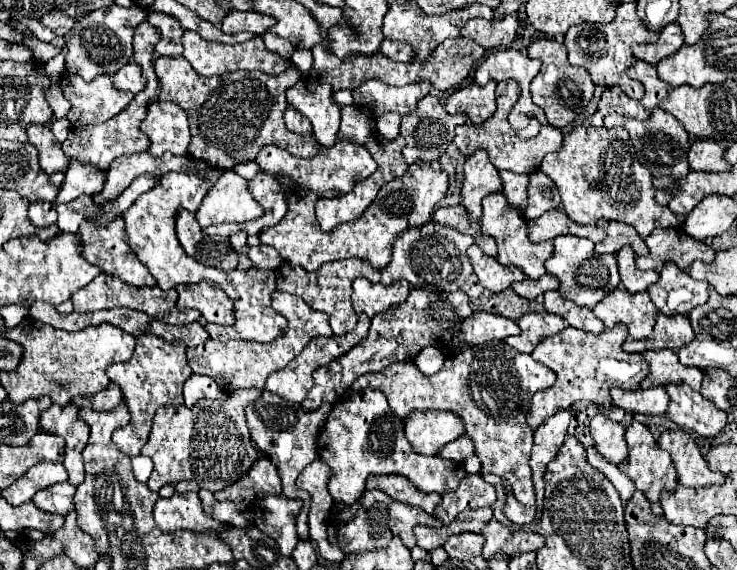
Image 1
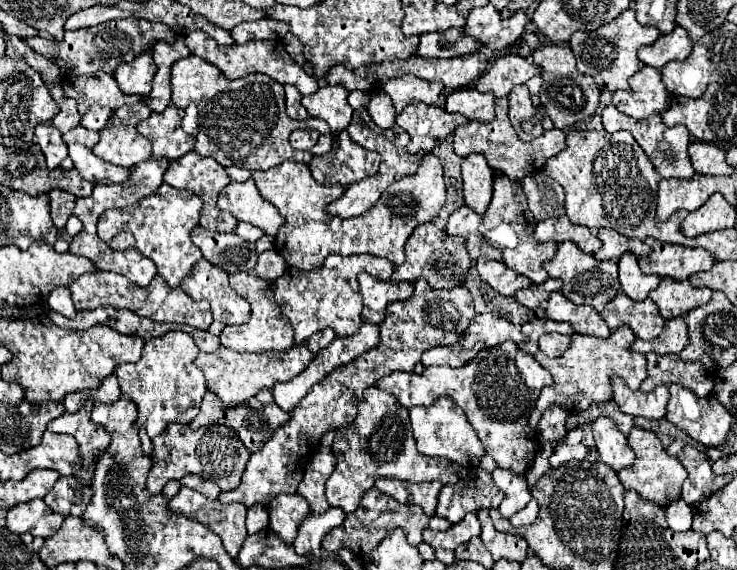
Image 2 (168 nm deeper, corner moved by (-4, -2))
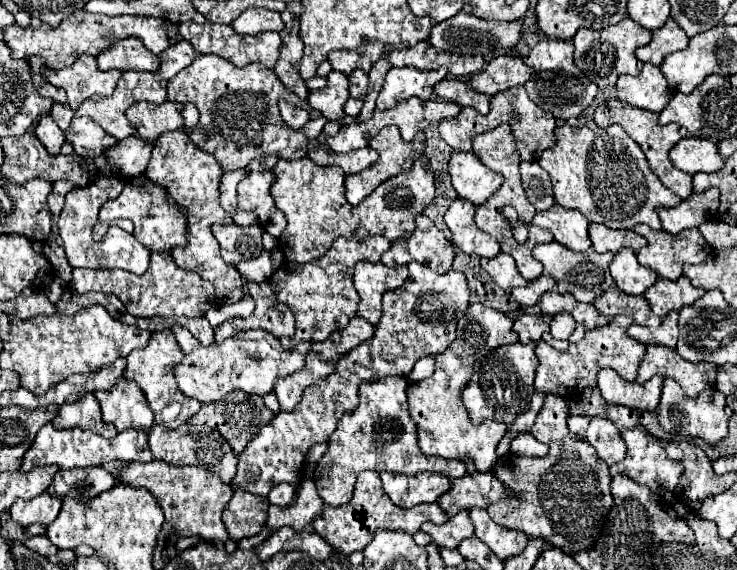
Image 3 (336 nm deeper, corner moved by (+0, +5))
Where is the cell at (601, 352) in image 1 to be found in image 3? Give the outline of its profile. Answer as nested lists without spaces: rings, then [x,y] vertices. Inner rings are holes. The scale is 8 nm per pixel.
[[[617,316],[607,326],[587,330],[583,340],[579,340],[577,344],[569,344],[565,352],[555,350],[543,340],[537,342],[535,354],[539,358],[539,368],[535,376],[535,392],[557,394],[565,400],[579,398],[585,388],[593,388],[597,384],[597,372],[605,366],[613,368],[625,380],[635,380],[639,364],[645,356],[645,346],[627,334],[627,328],[631,324],[633,324],[631,316]]]

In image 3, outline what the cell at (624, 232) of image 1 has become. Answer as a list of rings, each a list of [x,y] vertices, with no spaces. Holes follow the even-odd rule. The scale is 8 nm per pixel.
[[[591,224],[589,226],[589,238],[593,242],[595,252],[619,252],[621,248],[639,250],[647,244],[647,240],[633,230],[611,230],[603,224]]]

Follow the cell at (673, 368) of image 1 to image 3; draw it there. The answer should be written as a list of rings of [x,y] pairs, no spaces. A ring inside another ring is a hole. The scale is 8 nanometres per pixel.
[[[647,346],[647,354],[639,366],[637,382],[643,384],[655,374],[663,378],[673,378],[689,398],[695,398],[699,392],[715,384],[717,366],[715,364],[691,364],[689,360],[683,360],[671,348]]]

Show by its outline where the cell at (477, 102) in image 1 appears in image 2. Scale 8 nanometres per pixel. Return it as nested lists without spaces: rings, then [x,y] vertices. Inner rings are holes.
[[[459,89],[447,95],[445,109],[449,113],[461,113],[467,119],[477,121],[491,121],[495,117],[493,113],[495,97],[491,93],[479,93],[477,89]]]

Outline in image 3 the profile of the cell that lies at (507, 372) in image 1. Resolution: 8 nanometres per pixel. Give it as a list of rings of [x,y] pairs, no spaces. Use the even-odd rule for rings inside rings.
[[[509,344],[499,346],[489,356],[477,358],[475,368],[471,374],[471,380],[467,382],[467,388],[463,388],[461,398],[469,412],[471,422],[483,422],[483,420],[499,420],[507,424],[507,428],[513,426],[513,420],[525,412],[531,404],[533,396],[533,378],[537,370],[537,356],[533,352],[535,344]]]

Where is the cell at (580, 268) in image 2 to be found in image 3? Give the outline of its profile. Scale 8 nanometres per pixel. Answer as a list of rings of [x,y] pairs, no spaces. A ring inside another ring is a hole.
[[[549,242],[549,244],[539,244],[533,250],[533,256],[543,264],[545,272],[555,278],[557,290],[561,294],[567,294],[567,292],[573,294],[579,302],[593,302],[599,294],[603,294],[611,286],[615,286],[615,282],[613,282],[613,278],[609,274],[609,262],[615,256],[611,252],[605,252],[605,254],[597,254],[595,250],[571,252],[569,248],[565,248],[559,242]]]

